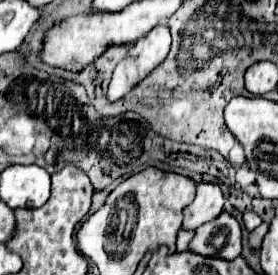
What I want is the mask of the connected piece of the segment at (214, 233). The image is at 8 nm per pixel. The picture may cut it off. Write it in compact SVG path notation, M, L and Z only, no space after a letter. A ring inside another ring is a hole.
M223 211L215 221L209 221L207 225L201 225L189 243L189 249L201 255L209 257L221 257L221 259L235 259L241 255L243 243L241 243L241 225L239 221Z

